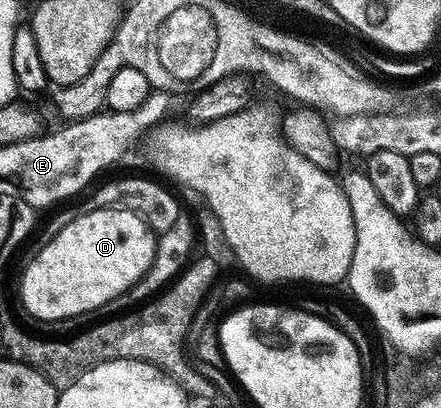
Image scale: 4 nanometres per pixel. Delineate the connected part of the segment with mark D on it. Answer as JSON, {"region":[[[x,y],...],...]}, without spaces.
{"region":[[[101,207],[85,209],[82,215],[74,214],[71,225],[59,229],[55,241],[40,248],[38,255],[26,265],[21,275],[21,303],[26,313],[34,315],[37,321],[77,319],[88,311],[98,311],[107,301],[119,297],[141,280],[155,257],[156,248],[157,235],[135,212]]]}

